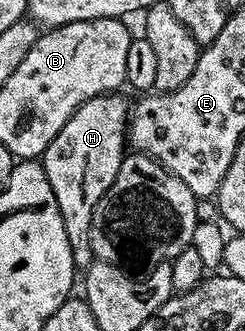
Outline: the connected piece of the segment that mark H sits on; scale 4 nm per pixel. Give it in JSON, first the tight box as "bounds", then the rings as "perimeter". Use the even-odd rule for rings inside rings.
{"bounds":[42,92,130,267],"perimeter":[[[119,92],[103,93],[82,103],[82,107],[70,115],[66,127],[54,135],[42,158],[46,179],[50,179],[54,199],[58,199],[58,211],[62,211],[62,227],[66,227],[66,239],[70,239],[70,251],[77,267],[87,267],[94,260],[90,243],[94,207],[98,207],[98,199],[110,191],[110,183],[114,183],[118,167],[122,167],[126,156],[130,101],[120,96]]]}

